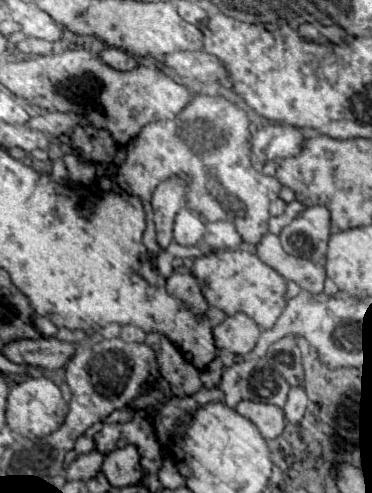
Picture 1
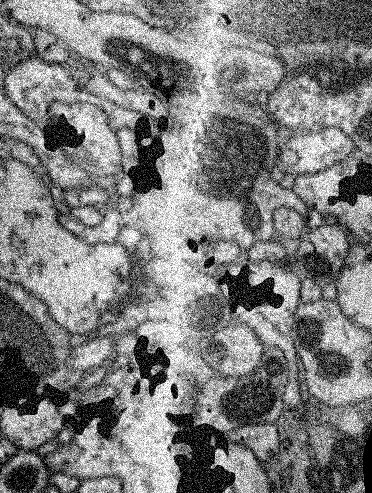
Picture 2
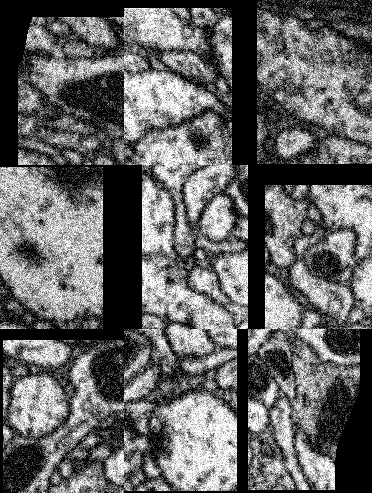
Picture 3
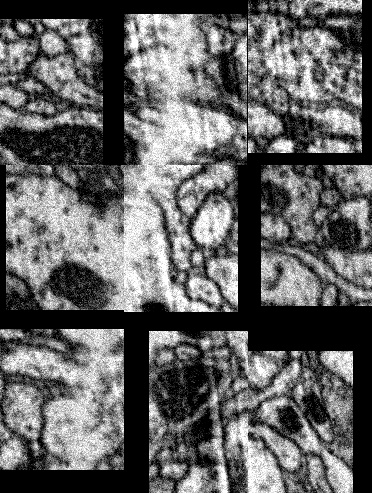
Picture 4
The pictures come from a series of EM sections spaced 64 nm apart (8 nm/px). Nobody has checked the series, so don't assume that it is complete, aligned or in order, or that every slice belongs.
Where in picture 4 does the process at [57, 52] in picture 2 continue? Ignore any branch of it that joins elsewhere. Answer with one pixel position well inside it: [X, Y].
[41, 105]

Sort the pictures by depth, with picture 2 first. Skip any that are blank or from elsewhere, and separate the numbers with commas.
2, 1, 3, 4

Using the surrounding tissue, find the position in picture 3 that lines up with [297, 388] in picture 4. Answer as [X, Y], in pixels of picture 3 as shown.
[270, 348]

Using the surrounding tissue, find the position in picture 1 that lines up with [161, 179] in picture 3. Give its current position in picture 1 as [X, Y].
[129, 188]

